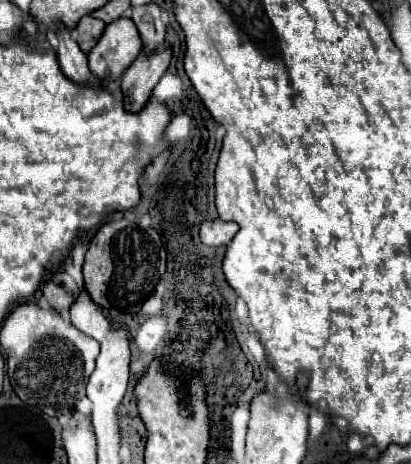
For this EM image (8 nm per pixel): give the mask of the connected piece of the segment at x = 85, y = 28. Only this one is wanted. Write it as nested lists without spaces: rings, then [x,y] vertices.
[[[84,16],[78,26],[76,26],[76,42],[80,46],[80,50],[84,54],[88,54],[92,50],[92,46],[96,46],[96,42],[100,40],[100,34],[104,32],[106,24],[92,18],[92,16]]]

